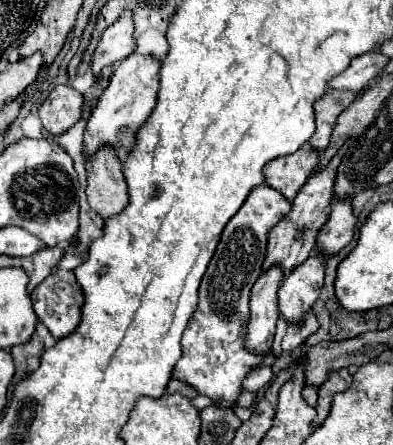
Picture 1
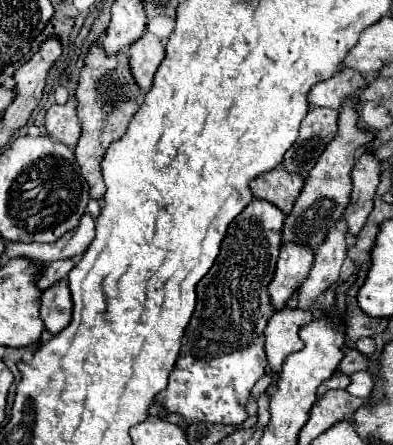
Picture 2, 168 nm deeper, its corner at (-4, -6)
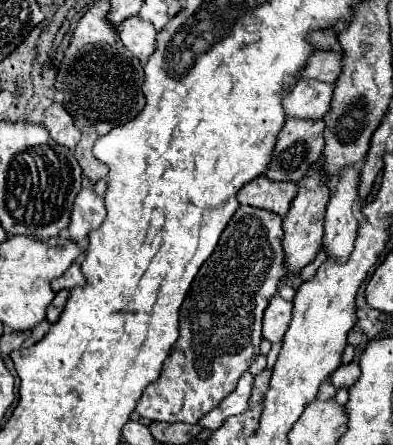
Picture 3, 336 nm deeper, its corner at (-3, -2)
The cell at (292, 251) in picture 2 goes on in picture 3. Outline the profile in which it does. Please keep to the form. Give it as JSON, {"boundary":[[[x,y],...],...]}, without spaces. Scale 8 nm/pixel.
{"boundary":[[[320,170],[308,172],[298,182],[298,186],[300,186],[300,192],[292,200],[292,208],[286,214],[286,218],[284,218],[282,246],[284,246],[284,256],[286,256],[286,260],[284,260],[284,264],[286,264],[286,276],[300,274],[300,270],[318,256],[318,252],[322,248],[322,234],[324,234],[324,228],[322,228],[324,210],[326,210],[326,204],[328,204],[328,198],[330,198],[330,190],[324,184],[324,178],[322,178]]]}

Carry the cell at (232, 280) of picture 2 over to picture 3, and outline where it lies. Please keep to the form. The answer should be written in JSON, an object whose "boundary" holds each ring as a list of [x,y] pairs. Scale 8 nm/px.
{"boundary":[[[240,206],[230,224],[224,228],[216,252],[212,252],[212,256],[202,264],[198,276],[194,278],[192,288],[180,308],[180,338],[166,358],[160,378],[144,390],[136,412],[142,418],[154,422],[198,424],[202,416],[218,408],[218,404],[234,392],[240,376],[260,354],[258,346],[262,342],[264,308],[268,306],[268,300],[276,294],[284,272],[282,218],[264,208]]]}

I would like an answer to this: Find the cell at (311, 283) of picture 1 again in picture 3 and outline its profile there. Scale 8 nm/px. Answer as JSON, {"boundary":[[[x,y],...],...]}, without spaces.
{"boundary":[[[346,168],[340,176],[334,196],[326,206],[324,218],[324,252],[328,258],[344,264],[354,250],[358,224],[352,216],[354,202],[358,198],[358,170]]]}

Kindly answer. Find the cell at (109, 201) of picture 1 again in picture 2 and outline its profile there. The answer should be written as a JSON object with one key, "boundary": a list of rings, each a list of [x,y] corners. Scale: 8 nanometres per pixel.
{"boundary":[[[93,42],[85,56],[85,66],[79,72],[79,84],[75,90],[77,98],[77,116],[81,120],[81,138],[75,146],[75,156],[81,166],[81,172],[91,188],[91,198],[101,200],[105,194],[105,184],[101,176],[101,156],[109,142],[113,142],[121,132],[125,132],[133,114],[141,108],[143,94],[133,80],[129,56],[121,50],[113,56],[107,56],[101,42]]]}

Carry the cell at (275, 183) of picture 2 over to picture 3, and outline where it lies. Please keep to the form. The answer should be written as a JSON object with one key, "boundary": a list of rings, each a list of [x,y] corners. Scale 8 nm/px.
{"boundary":[[[258,176],[256,180],[242,186],[242,190],[238,192],[238,202],[270,210],[284,218],[288,214],[292,200],[296,198],[296,192],[296,182],[274,182],[266,180],[266,176]]]}

